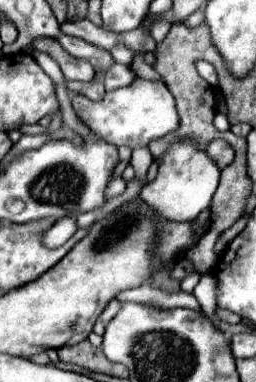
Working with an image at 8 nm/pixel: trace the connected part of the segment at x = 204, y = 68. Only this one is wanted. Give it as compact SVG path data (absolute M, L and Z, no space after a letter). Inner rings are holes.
M200 60L197 61L195 65L199 75L206 80L210 86L218 87L217 73L210 63Z

